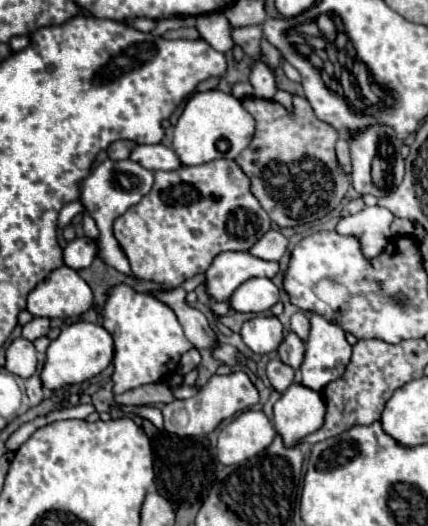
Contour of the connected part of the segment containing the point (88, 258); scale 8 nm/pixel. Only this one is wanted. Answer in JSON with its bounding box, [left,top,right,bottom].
[63,235,97,269]

